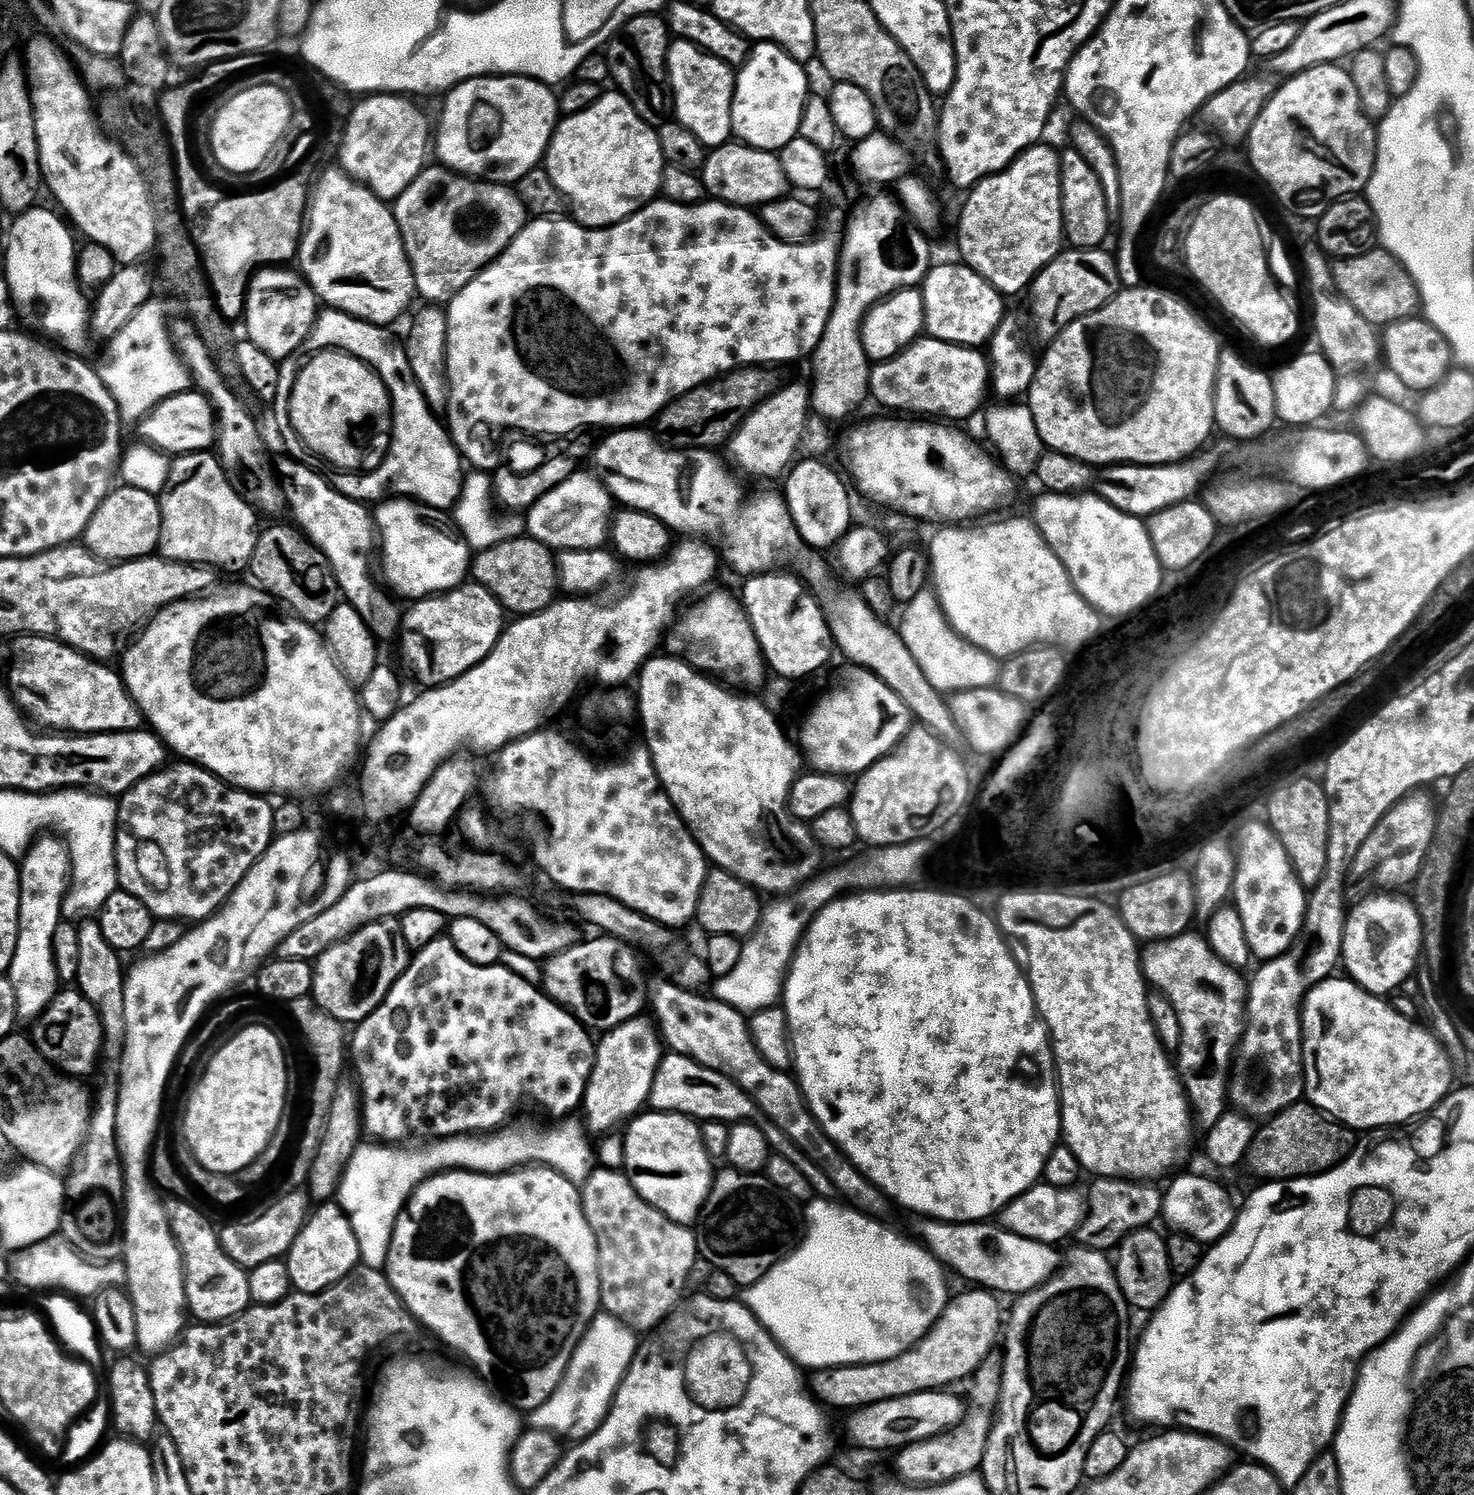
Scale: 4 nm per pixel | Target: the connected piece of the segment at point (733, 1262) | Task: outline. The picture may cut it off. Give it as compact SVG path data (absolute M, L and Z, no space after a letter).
M727 1171L715 1173L704 1209L696 1217L696 1247L699 1255L712 1262L716 1270L725 1271L737 1286L747 1286L761 1280L779 1260L784 1259L796 1247L802 1236L802 1208L797 1201L778 1190L778 1186L770 1183L767 1175Z

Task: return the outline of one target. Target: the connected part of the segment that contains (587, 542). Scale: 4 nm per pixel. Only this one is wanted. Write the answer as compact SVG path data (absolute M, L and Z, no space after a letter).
M577 470L562 486L554 486L533 508L528 509L527 535L553 550L604 548L610 536L614 501L608 487L591 471Z

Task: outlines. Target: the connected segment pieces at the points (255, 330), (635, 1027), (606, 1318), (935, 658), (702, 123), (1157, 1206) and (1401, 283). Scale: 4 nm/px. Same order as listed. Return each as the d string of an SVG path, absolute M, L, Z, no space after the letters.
M269 266L257 271L248 286L248 301L242 317L242 324L248 327L247 339L277 362L300 352L302 342L306 342L311 334L318 315L316 291L299 271L288 270L284 266Z
M644 1019L631 1020L599 1037L594 1070L584 1091L582 1105L582 1120L589 1133L615 1133L619 1124L627 1125L641 1115L652 1099L654 1078L662 1059L662 1041L653 1023Z
M597 1314L592 1319L592 1325L586 1330L582 1342L574 1350L574 1354L570 1358L570 1366L566 1370L558 1390L554 1390L554 1394L550 1394L550 1398L545 1404L538 1406L538 1410L527 1413L527 1423L529 1420L532 1423L529 1425L537 1432L550 1432L557 1438L563 1438L565 1441L568 1439L568 1442L579 1442L594 1435L612 1409L616 1392L620 1389L621 1382L624 1381L624 1375L628 1372L630 1362L636 1356L637 1347L638 1336L631 1328L626 1327L618 1318L607 1314Z
M925 590L918 594L918 598L903 605L902 611L904 613L900 616L900 624L898 623L902 642L906 642L906 650L914 654L914 662L922 666L922 674L930 678L930 686L934 686L934 690L951 694L962 690L997 687L1001 669L997 657L956 633L954 626L950 626L935 591Z
M673 39L668 46L668 80L672 83L675 119L690 130L705 149L720 148L733 139L732 99L736 72L726 62L690 42Z
M1105 1176L1091 1181L1092 1189L1086 1192L1086 1211L1084 1221L1076 1232L1075 1239L1085 1248L1097 1248L1099 1252L1107 1253L1108 1248L1115 1249L1121 1240L1136 1232L1139 1228L1146 1228L1155 1225L1158 1217L1161 1215L1164 1197L1161 1189L1155 1188L1155 1183L1141 1182L1133 1178L1121 1178L1118 1176Z
M1373 247L1372 251L1354 258L1336 260L1332 273L1342 298L1346 298L1346 302L1350 302L1350 306L1354 306L1354 310L1358 310L1358 314L1362 314L1362 318L1373 326L1387 326L1417 315L1420 297L1414 278L1410 278L1400 260L1385 252L1383 247Z

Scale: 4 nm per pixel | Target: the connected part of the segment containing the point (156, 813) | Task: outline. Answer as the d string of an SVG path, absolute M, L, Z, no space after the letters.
M169 763L159 772L151 772L119 797L116 822L119 887L134 894L155 919L203 922L219 912L242 878L255 866L256 860L262 858L271 846L274 839L273 805L267 804L263 795L233 788L198 764L175 763Z

